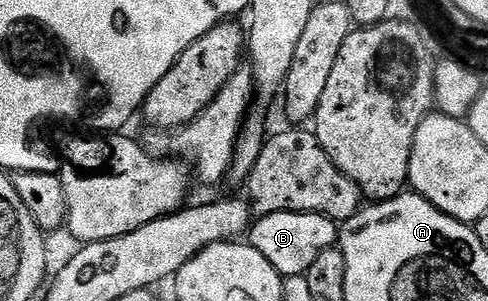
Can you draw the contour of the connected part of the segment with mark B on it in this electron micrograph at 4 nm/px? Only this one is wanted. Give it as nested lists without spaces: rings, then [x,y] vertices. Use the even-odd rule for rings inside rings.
[[[271,213],[262,215],[250,226],[247,232],[247,242],[250,247],[259,249],[271,265],[283,277],[290,275],[304,275],[311,269],[315,257],[323,253],[323,249],[334,246],[339,239],[339,227],[332,219],[325,215],[312,215],[311,213]]]

